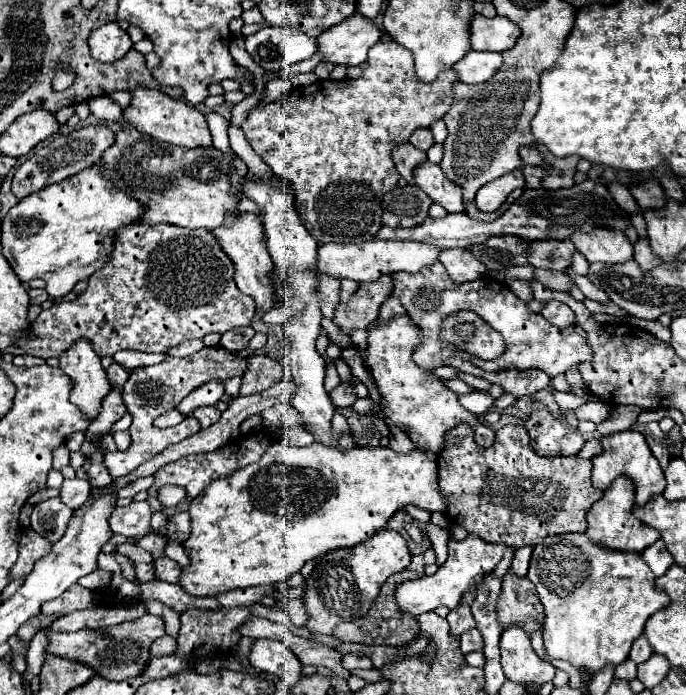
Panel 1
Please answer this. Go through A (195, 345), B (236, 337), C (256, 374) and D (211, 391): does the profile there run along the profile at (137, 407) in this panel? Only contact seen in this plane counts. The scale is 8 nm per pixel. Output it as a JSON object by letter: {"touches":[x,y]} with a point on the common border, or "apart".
{"A":{"touches":[187,355]},"B":{"touches":[225,348]},"C":{"touches":[246,367]},"D":{"touches":[196,388]}}

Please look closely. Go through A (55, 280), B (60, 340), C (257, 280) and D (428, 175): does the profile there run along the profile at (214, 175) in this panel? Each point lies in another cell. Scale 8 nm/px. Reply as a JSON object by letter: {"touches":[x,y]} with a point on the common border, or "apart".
{"A":{"touches":[122,190]},"B":{"touches":[173,224]},"C":{"touches":[224,220]},"D":"apart"}

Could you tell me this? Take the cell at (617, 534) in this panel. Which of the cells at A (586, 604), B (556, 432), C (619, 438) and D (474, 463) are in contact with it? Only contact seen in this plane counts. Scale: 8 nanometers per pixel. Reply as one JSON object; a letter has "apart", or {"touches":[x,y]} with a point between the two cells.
{"A":{"touches":[609,548]},"B":"apart","C":{"touches":[631,480]},"D":{"touches":[589,509]}}

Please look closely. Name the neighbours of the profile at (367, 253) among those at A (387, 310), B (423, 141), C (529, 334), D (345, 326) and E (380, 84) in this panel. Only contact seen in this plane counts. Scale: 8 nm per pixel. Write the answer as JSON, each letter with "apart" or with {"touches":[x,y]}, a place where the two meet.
{"A":"apart","B":"apart","C":{"touches":[414,272]},"D":{"touches":[375,279]},"E":{"touches":[348,242]}}

